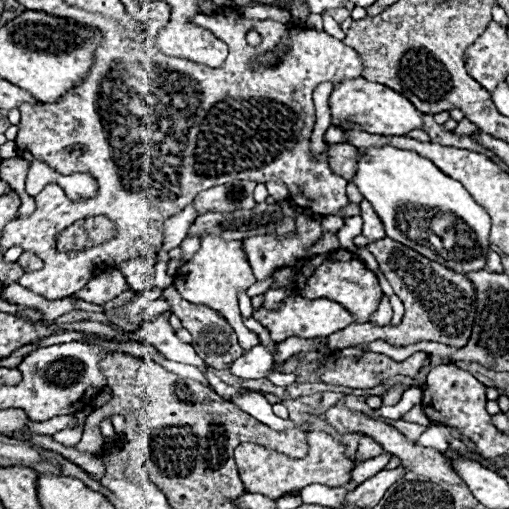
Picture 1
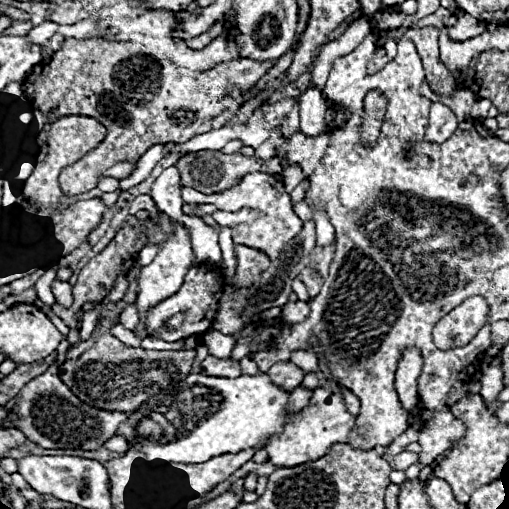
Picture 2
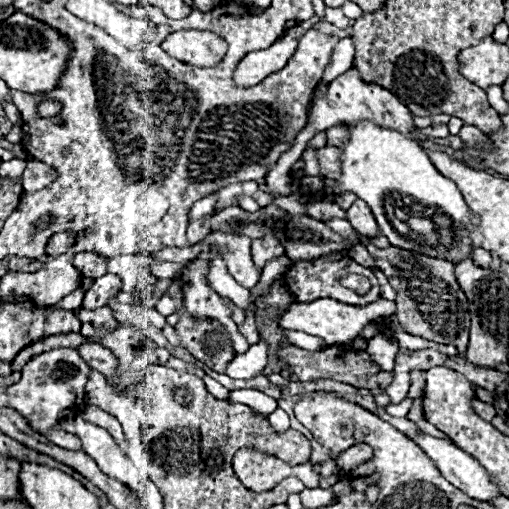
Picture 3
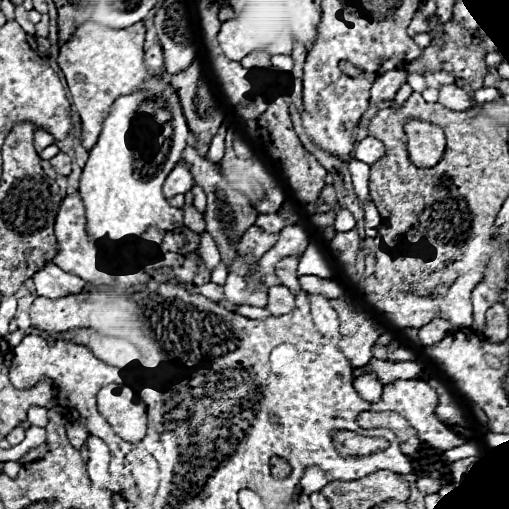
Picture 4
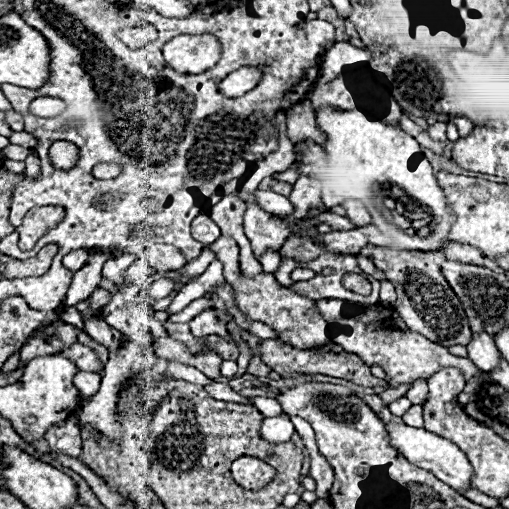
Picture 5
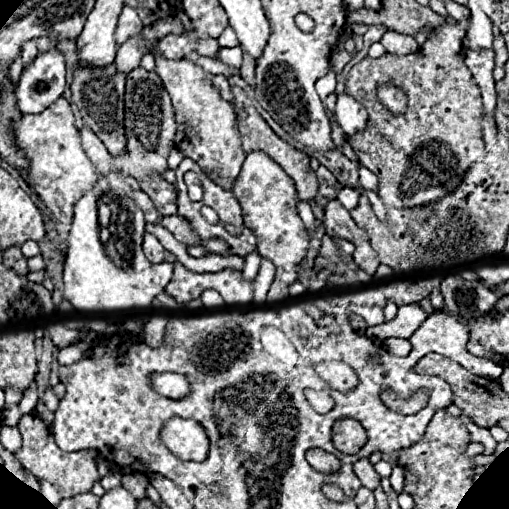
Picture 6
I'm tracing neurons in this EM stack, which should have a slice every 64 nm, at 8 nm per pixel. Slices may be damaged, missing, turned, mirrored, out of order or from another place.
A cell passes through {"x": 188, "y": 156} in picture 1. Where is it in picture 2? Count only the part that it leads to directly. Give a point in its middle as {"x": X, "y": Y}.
{"x": 434, "y": 226}

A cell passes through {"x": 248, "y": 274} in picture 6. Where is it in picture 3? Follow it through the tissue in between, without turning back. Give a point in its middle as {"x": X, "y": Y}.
{"x": 275, "y": 270}

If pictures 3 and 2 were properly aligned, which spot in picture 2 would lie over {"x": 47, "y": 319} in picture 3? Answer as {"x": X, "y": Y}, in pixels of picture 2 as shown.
{"x": 319, "y": 47}

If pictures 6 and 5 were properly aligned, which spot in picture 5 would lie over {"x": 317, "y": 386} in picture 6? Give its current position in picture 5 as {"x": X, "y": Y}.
{"x": 116, "y": 179}

